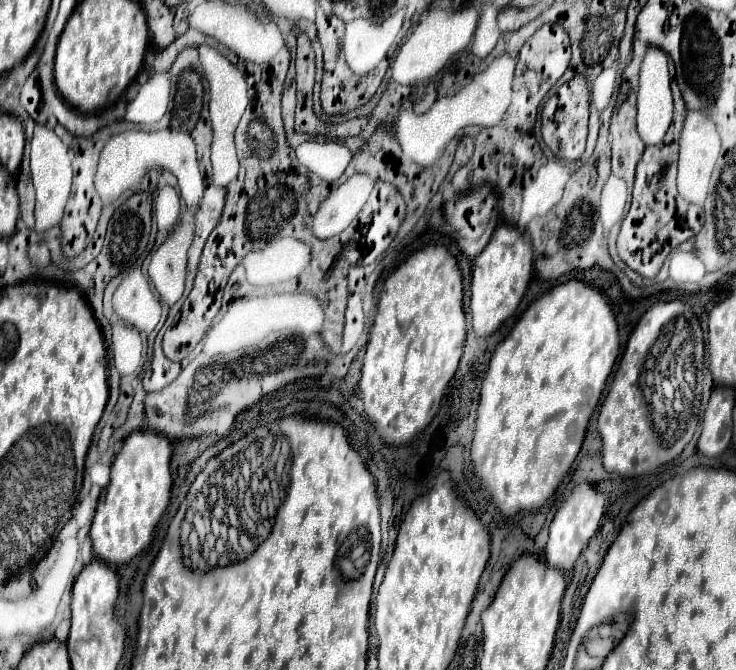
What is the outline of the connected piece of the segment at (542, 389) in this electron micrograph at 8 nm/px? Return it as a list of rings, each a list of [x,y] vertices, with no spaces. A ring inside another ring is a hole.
[[[569,280],[565,284],[559,284],[555,288],[551,288],[549,292],[545,292],[541,298],[537,298],[519,318],[519,322],[515,324],[515,328],[511,330],[511,334],[497,344],[493,358],[489,362],[485,380],[483,380],[483,388],[481,388],[481,400],[479,400],[479,410],[477,410],[477,428],[475,428],[475,436],[473,436],[473,444],[471,444],[471,460],[475,466],[475,472],[481,476],[483,484],[487,486],[493,502],[497,504],[497,508],[501,510],[503,516],[513,516],[521,510],[527,512],[535,512],[539,510],[555,492],[555,488],[559,486],[559,482],[563,480],[563,476],[569,472],[573,460],[577,458],[579,450],[581,450],[581,442],[585,436],[585,428],[587,422],[601,398],[601,392],[605,388],[605,382],[613,370],[613,364],[617,360],[619,354],[619,330],[617,330],[617,322],[613,316],[613,310],[607,302],[607,298],[591,284],[579,282],[579,280]]]

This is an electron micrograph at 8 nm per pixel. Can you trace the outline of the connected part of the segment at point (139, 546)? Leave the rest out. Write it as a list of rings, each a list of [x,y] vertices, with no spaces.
[[[133,432],[131,436],[125,438],[121,452],[115,456],[115,460],[111,464],[111,480],[99,496],[99,504],[97,504],[95,518],[93,518],[91,532],[89,532],[91,542],[93,542],[93,552],[103,562],[125,564],[151,544],[155,526],[171,498],[171,484],[173,484],[171,468],[169,468],[171,450],[173,450],[173,446],[171,446],[169,438],[163,434],[157,434],[157,432]]]

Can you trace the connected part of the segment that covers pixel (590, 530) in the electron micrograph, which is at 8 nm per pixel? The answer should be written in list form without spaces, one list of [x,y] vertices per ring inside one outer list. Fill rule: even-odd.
[[[589,482],[577,484],[571,490],[571,494],[561,502],[561,506],[557,508],[553,522],[549,526],[549,540],[547,540],[547,546],[545,546],[547,564],[561,568],[561,570],[571,570],[575,566],[581,550],[587,546],[589,538],[599,530],[603,512],[605,512],[605,494],[601,494]]]

